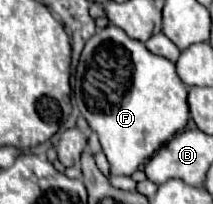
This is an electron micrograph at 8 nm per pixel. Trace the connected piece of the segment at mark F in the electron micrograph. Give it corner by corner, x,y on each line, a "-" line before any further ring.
114,24
98,30
82,50
74,98
80,114
98,134
110,162
110,174
132,176
162,144
188,124
188,88
178,78
174,62
148,52
148,48
126,36

